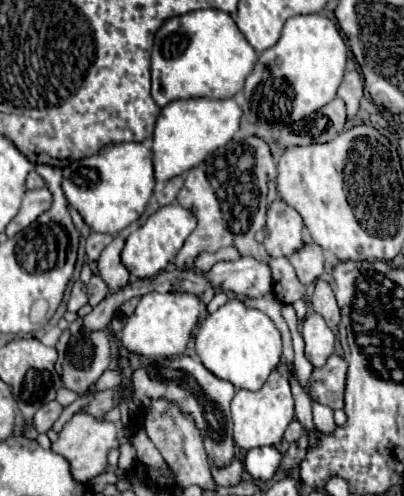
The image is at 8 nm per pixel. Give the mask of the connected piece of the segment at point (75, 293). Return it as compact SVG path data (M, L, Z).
M74 282L74 286L72 286L72 296L70 296L70 300L68 300L68 310L70 310L70 312L78 312L86 302L88 302L86 286L84 286L82 282Z

